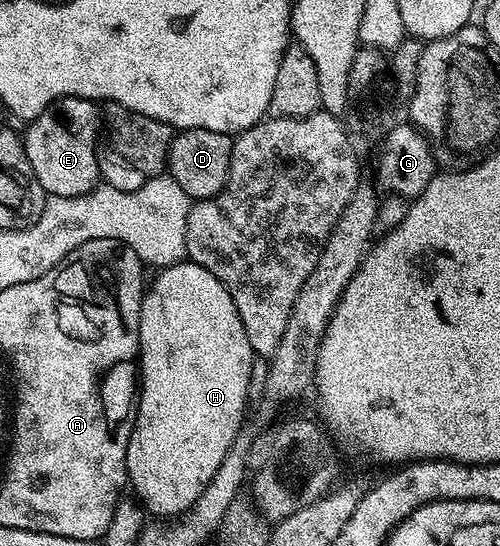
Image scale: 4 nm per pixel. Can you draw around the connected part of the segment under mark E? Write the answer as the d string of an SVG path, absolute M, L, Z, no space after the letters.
M64 98L58 100L57 103L46 108L44 113L40 113L35 119L29 120L27 131L24 131L24 142L26 144L26 156L28 157L28 165L32 165L32 173L36 173L36 181L40 181L40 185L46 190L47 196L53 197L59 195L60 197L76 197L83 195L89 191L93 191L95 187L99 186L100 179L98 179L98 151L94 148L94 142L98 139L98 111L93 102L89 99L72 99Z

